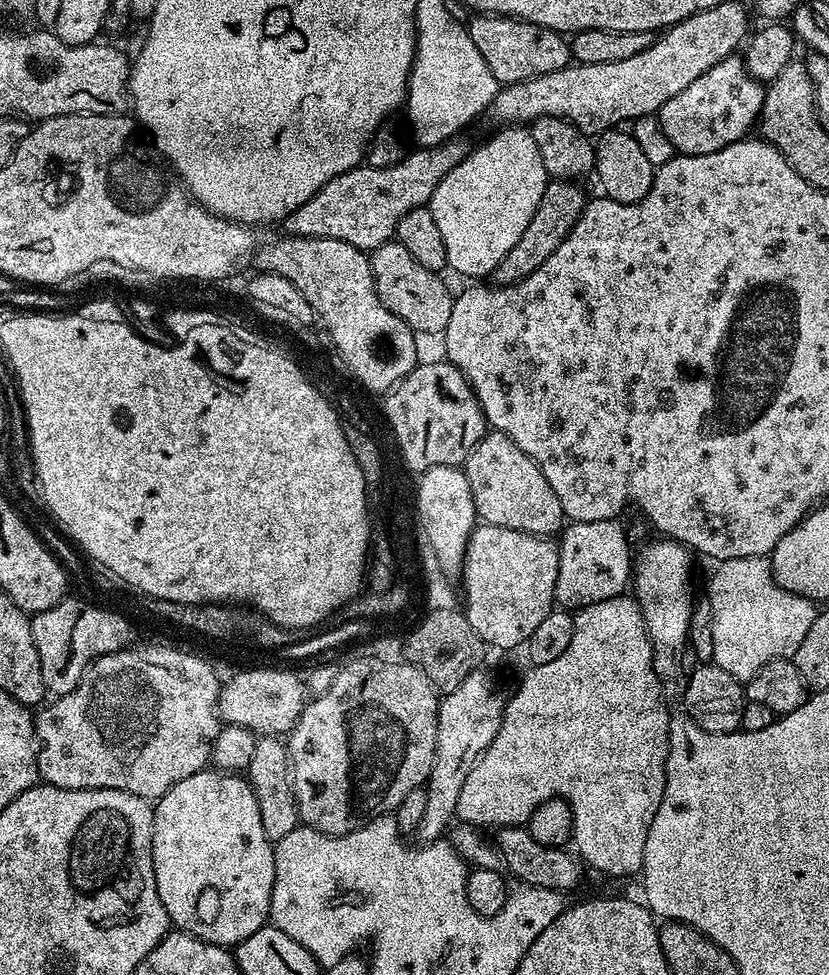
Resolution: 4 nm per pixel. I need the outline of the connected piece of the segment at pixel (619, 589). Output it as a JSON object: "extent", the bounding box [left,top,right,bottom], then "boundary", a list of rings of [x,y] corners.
{"extent":[555,519,630,610],"boundary":[[[600,519],[598,522],[574,522],[563,529],[558,540],[558,579],[555,582],[555,601],[561,607],[579,610],[594,602],[608,601],[625,591],[630,558],[627,558],[624,530],[619,524],[617,519]]]}

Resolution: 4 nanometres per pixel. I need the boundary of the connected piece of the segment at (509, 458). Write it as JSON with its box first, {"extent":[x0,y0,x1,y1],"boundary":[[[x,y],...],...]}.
{"extent":[462,431,566,537],"boundary":[[[485,431],[484,436],[470,450],[462,465],[466,474],[466,482],[470,482],[470,494],[474,498],[477,517],[485,524],[506,526],[506,530],[518,530],[535,536],[551,537],[565,527],[566,517],[562,510],[562,502],[558,502],[558,494],[554,494],[550,482],[546,482],[546,474],[518,445],[504,432]]]}

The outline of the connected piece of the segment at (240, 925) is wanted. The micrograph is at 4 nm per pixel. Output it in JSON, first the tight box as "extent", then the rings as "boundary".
{"extent":[152,770,276,946],"boundary":[[[219,770],[190,774],[155,801],[152,817],[152,861],[158,898],[162,898],[169,921],[179,931],[211,944],[235,946],[269,923],[276,849],[262,830],[258,798],[254,798],[252,785],[243,775]]]}

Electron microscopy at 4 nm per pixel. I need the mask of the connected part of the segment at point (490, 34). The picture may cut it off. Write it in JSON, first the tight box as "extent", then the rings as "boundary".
{"extent":[466,14,572,85],"boundary":[[[476,14],[471,18],[473,20],[466,24],[470,38],[501,85],[517,84],[554,70],[562,70],[572,60],[569,41],[554,30],[510,16]]]}

